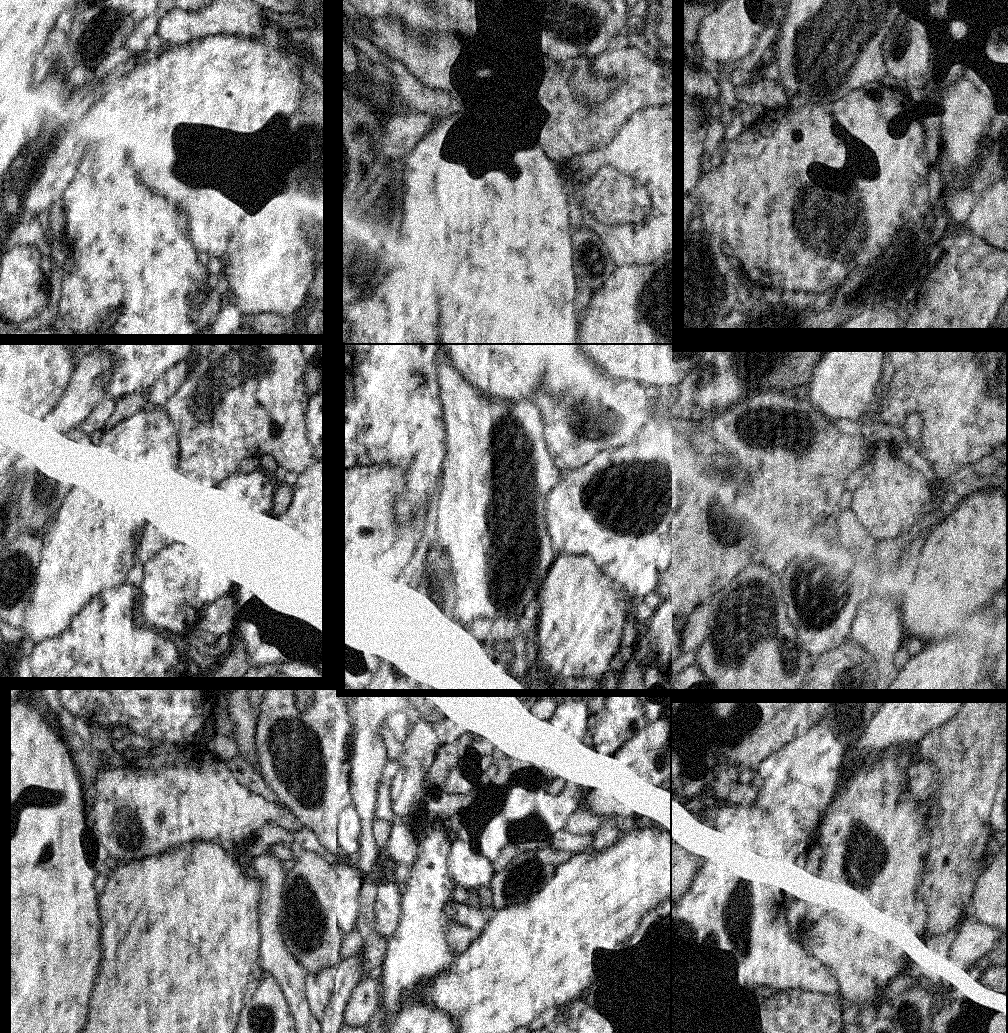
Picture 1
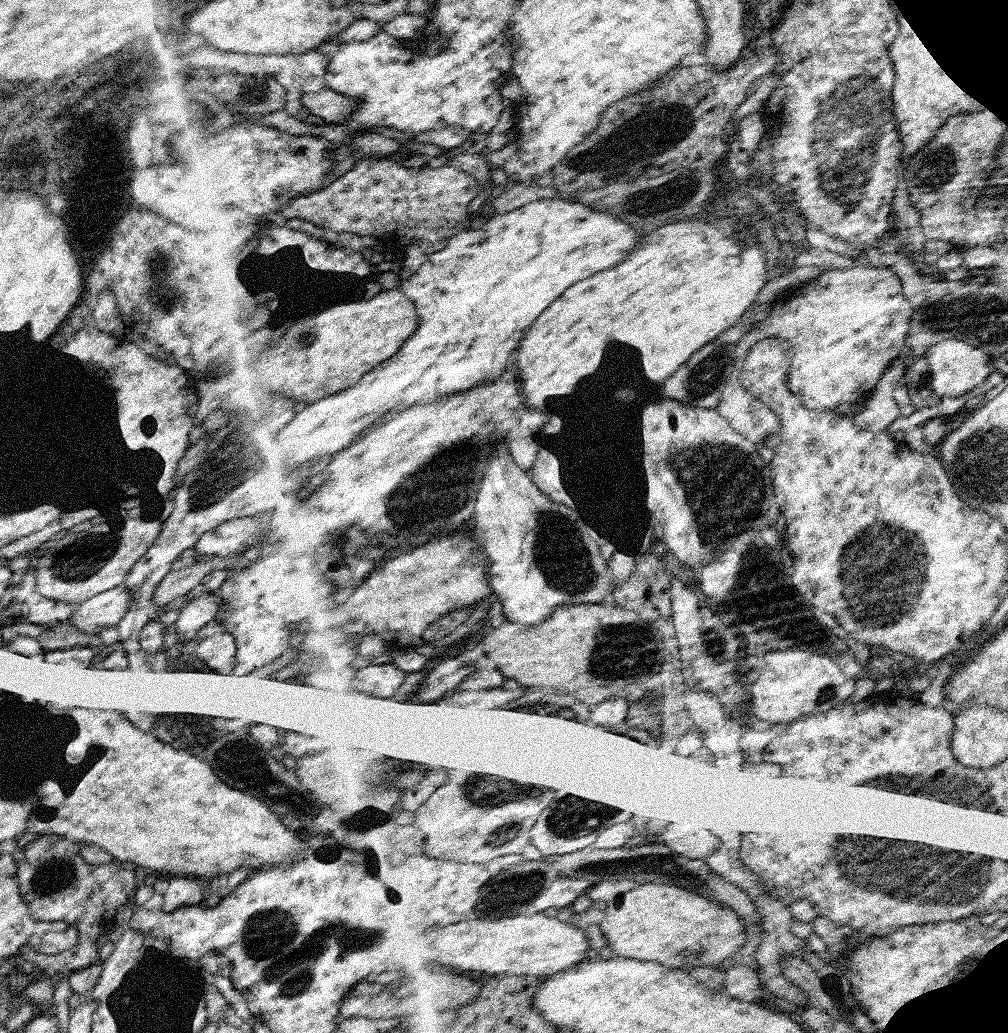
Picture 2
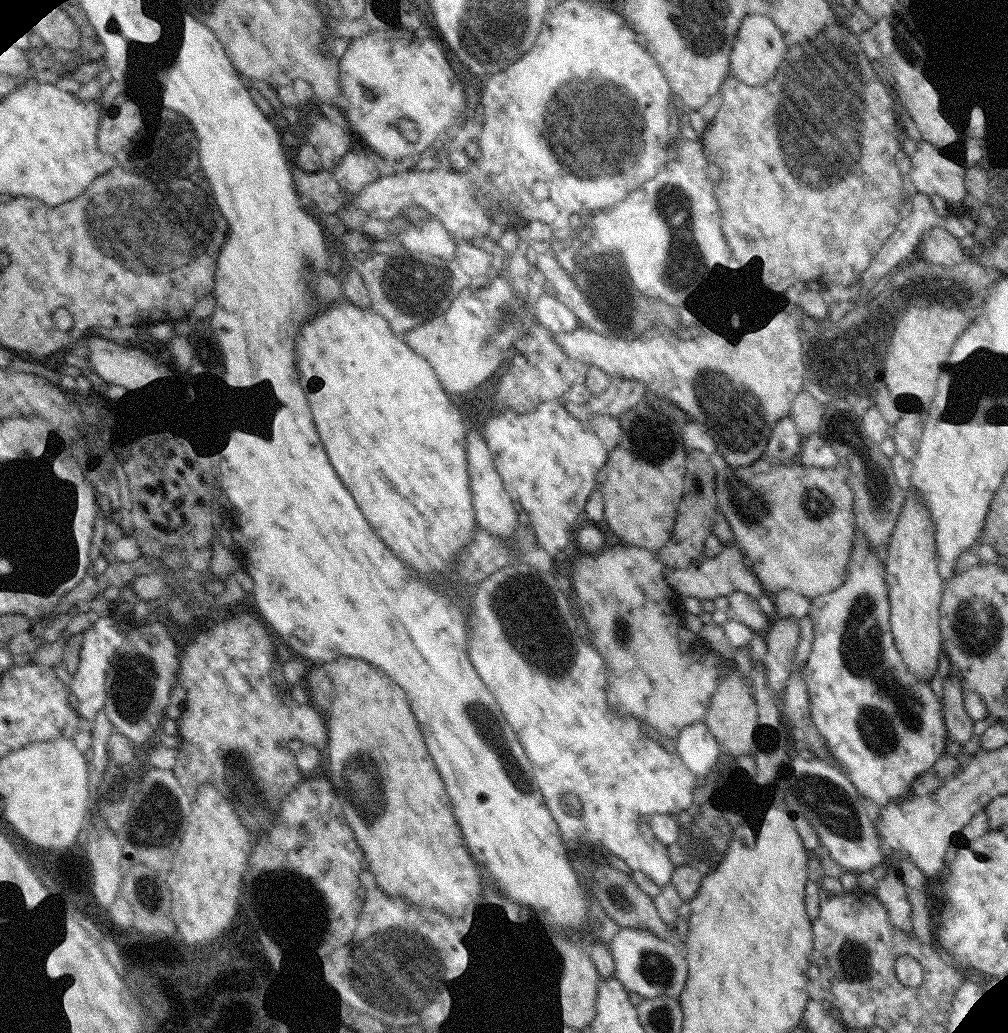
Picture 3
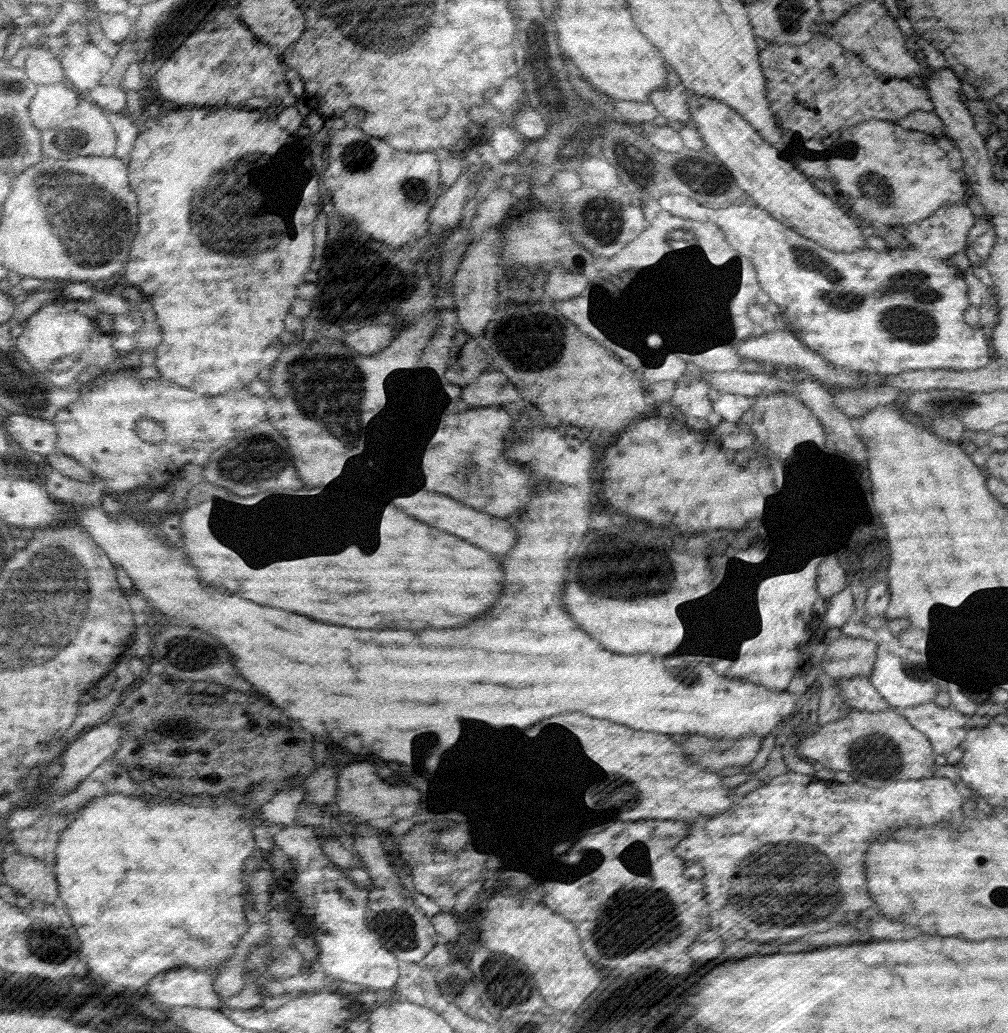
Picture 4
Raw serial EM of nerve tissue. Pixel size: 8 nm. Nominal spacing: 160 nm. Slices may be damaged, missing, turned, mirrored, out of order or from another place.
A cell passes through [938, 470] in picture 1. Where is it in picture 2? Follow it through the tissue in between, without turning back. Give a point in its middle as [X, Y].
[892, 870]

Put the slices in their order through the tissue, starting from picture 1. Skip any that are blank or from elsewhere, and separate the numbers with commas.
1, 2, 4, 3

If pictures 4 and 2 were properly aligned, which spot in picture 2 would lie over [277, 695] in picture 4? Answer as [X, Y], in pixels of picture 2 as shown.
[587, 204]

